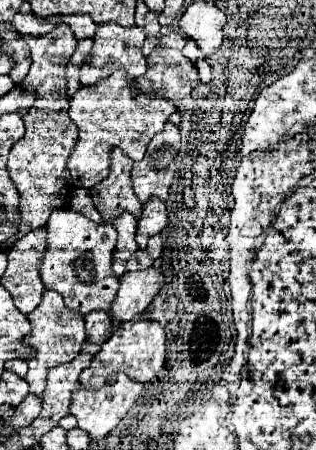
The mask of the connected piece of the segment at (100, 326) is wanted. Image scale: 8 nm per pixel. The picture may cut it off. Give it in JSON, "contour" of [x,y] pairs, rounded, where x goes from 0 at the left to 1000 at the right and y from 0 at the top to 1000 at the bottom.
{"contour":[[[291,691],[285,700],[272,700],[272,744],[278,744],[278,762],[297,767],[323,767],[342,749],[342,740],[354,740],[361,727],[348,718],[348,700],[335,691]]]}

